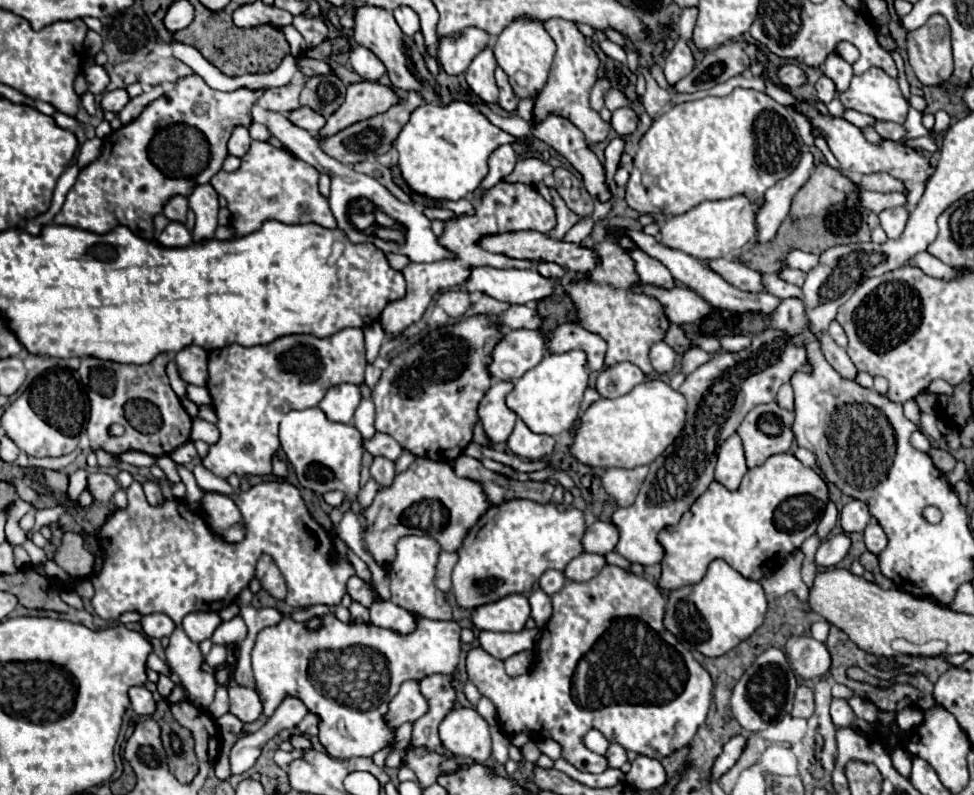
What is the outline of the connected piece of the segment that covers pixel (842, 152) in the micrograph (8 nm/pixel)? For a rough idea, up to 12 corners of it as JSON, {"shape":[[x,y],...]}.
{"shape":[[806,102],[814,134],[826,138],[840,170],[856,178],[886,172],[922,198],[934,166],[914,148],[882,140]]}

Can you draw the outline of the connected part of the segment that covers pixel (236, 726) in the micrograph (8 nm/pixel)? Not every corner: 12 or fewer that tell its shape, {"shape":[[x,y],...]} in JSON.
{"shape":[[230,712],[218,718],[220,732],[242,732],[242,722]]}

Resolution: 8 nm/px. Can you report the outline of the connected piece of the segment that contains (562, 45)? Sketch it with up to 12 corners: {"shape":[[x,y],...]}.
{"shape":[[546,20],[556,42],[534,118],[564,116],[588,142],[610,124],[588,104],[600,66],[574,22]]}

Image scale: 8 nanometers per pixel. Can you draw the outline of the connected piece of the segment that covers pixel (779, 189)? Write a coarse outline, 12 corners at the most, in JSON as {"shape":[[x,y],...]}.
{"shape":[[812,152],[802,154],[790,176],[762,196],[758,240],[770,242],[790,212],[800,186],[814,170]]}

